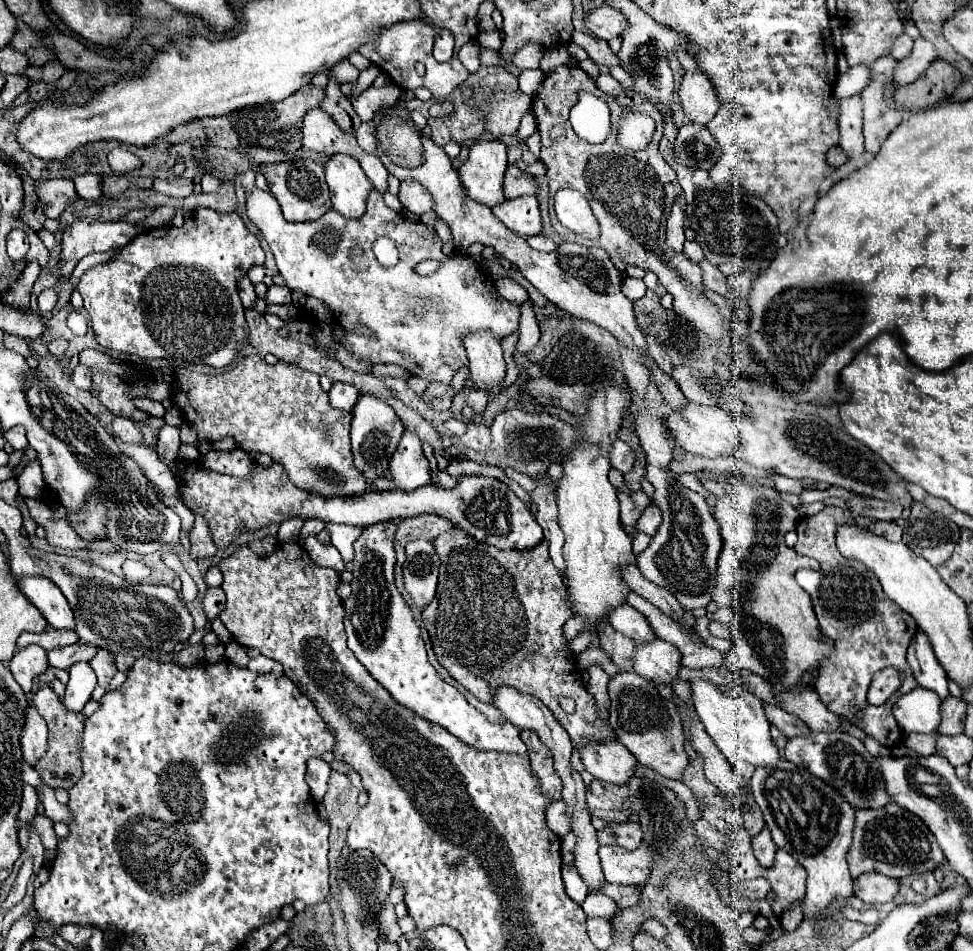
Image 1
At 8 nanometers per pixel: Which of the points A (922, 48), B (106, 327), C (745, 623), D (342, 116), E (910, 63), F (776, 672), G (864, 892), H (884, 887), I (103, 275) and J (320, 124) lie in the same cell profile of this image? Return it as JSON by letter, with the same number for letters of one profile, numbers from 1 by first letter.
{"A":1,"B":2,"C":3,"D":4,"E":1,"F":3,"G":5,"H":5,"I":2,"J":6}

